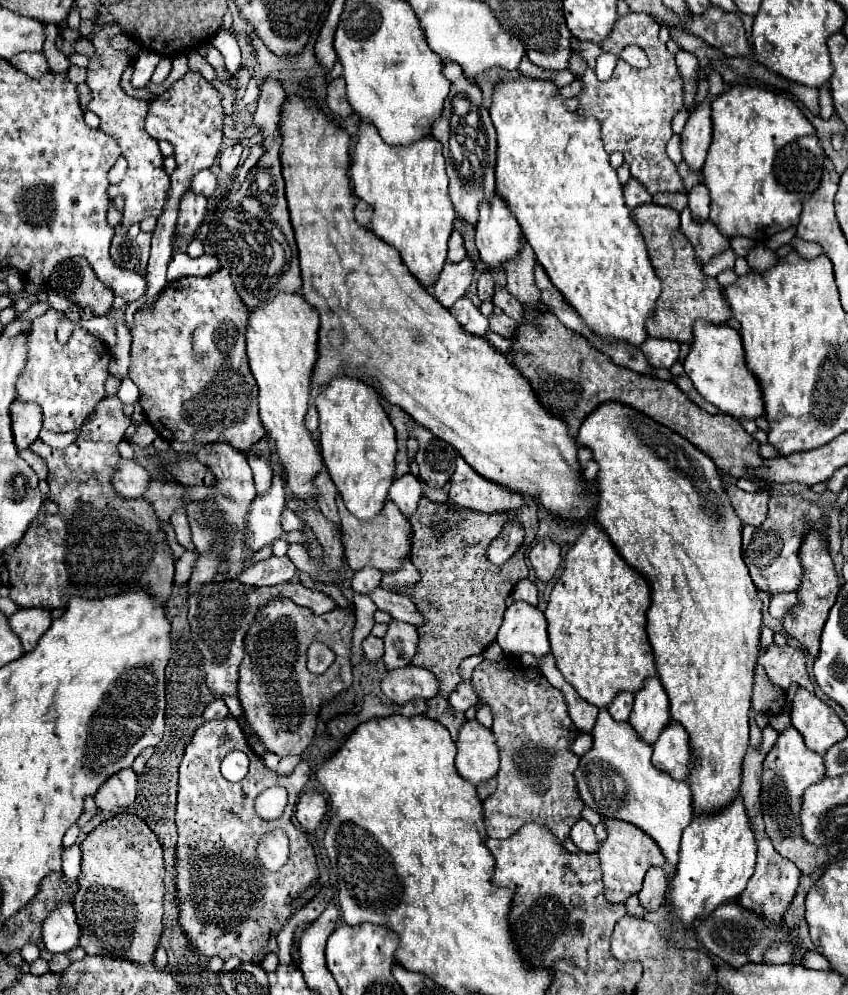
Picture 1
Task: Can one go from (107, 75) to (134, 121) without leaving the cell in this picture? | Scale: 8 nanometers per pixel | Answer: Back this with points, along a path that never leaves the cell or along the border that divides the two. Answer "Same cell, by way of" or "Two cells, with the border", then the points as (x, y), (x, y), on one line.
Same cell, by way of (118, 117)

